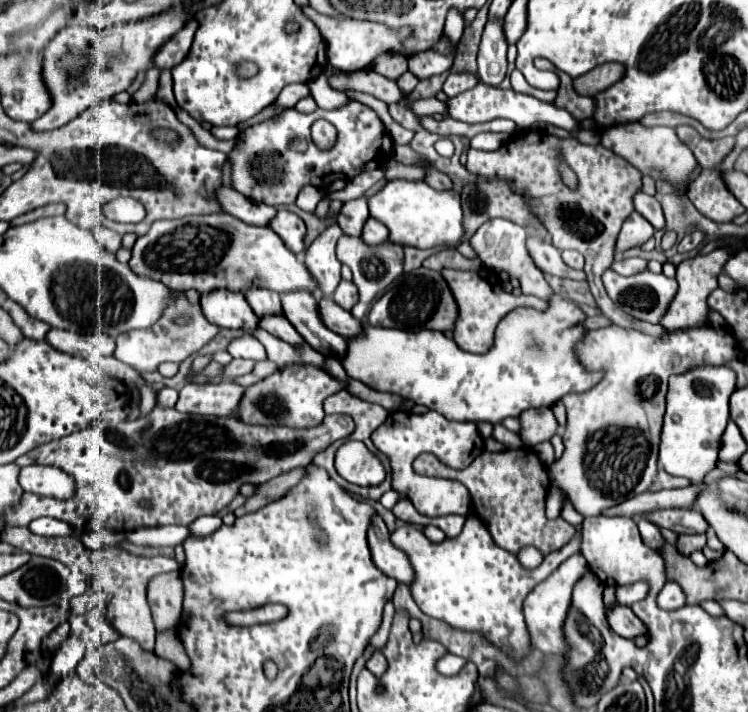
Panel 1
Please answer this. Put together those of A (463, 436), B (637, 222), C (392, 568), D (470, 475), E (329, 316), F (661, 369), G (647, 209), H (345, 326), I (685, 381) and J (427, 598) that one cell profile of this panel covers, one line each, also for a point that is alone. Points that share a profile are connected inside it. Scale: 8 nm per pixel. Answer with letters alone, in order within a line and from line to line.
A
B
C
D
E H
F
G
I
J

